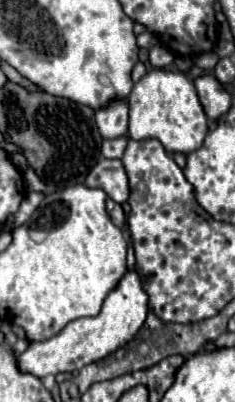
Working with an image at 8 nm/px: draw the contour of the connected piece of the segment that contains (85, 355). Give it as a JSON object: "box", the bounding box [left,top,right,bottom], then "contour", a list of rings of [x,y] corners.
{"box":[17,270,149,378],"contour":[[[137,270],[127,272],[121,278],[119,286],[105,298],[103,308],[97,316],[73,320],[49,340],[31,342],[29,348],[17,356],[17,366],[21,372],[33,374],[37,378],[45,378],[49,374],[59,374],[59,372],[81,370],[83,366],[115,352],[119,346],[123,346],[123,342],[129,342],[143,326],[147,314],[149,314],[149,300],[143,290],[143,278],[137,274]]]}

